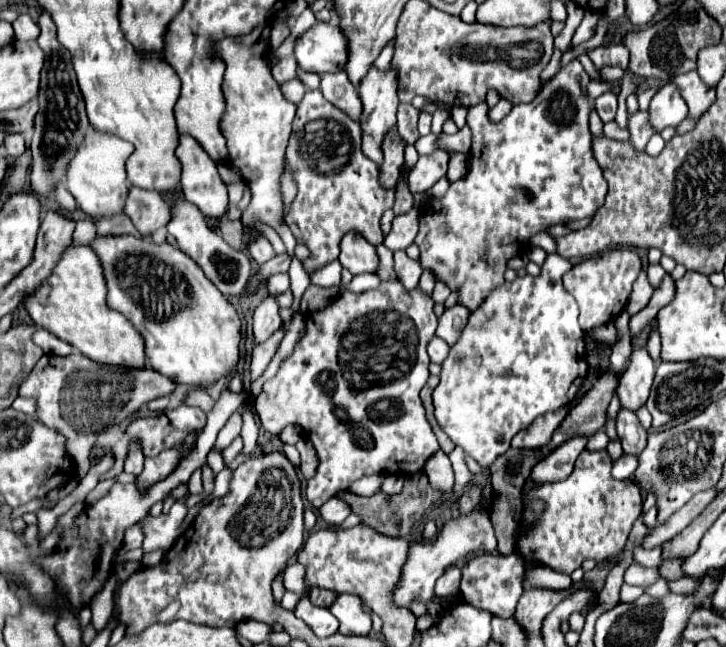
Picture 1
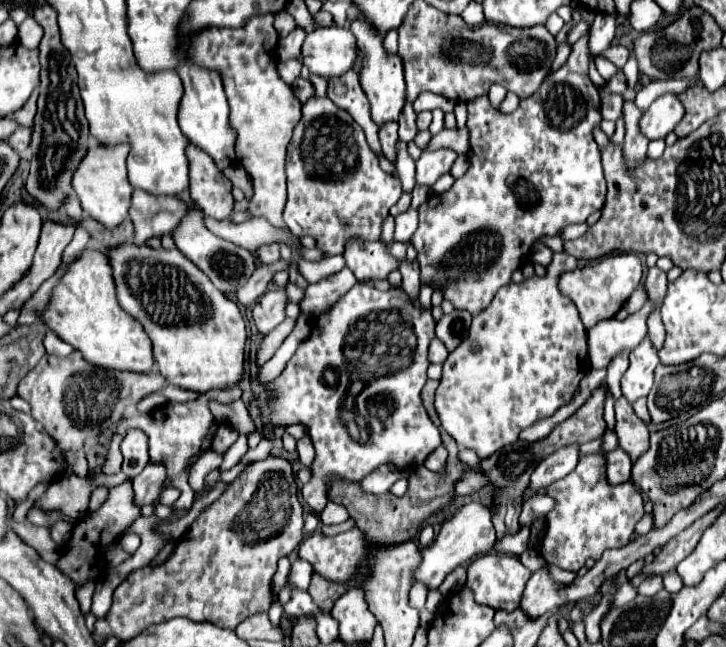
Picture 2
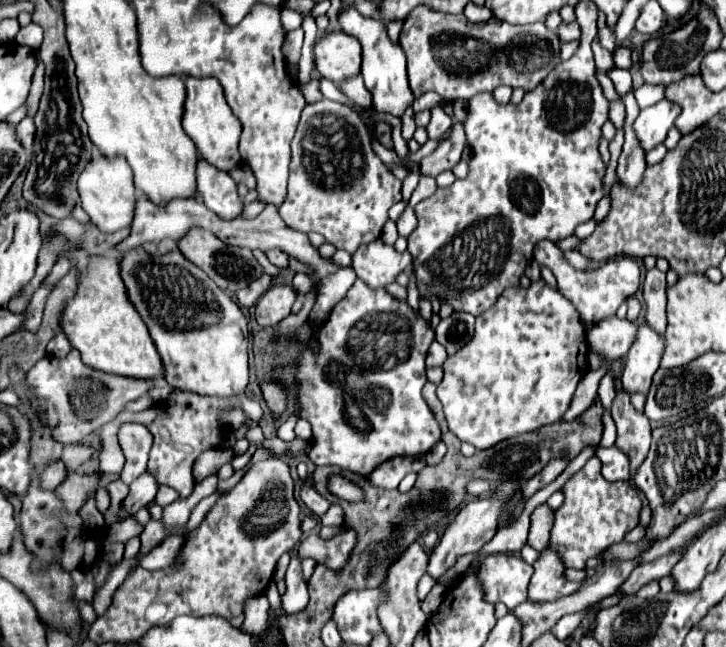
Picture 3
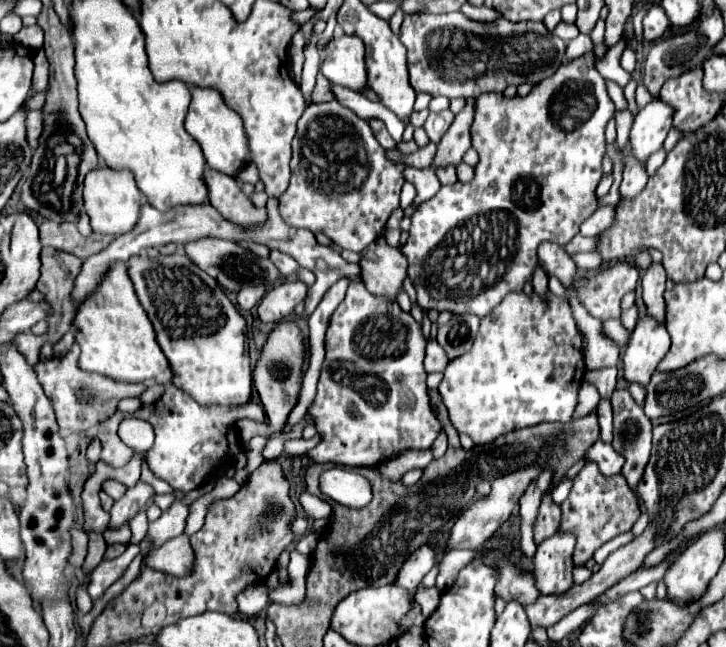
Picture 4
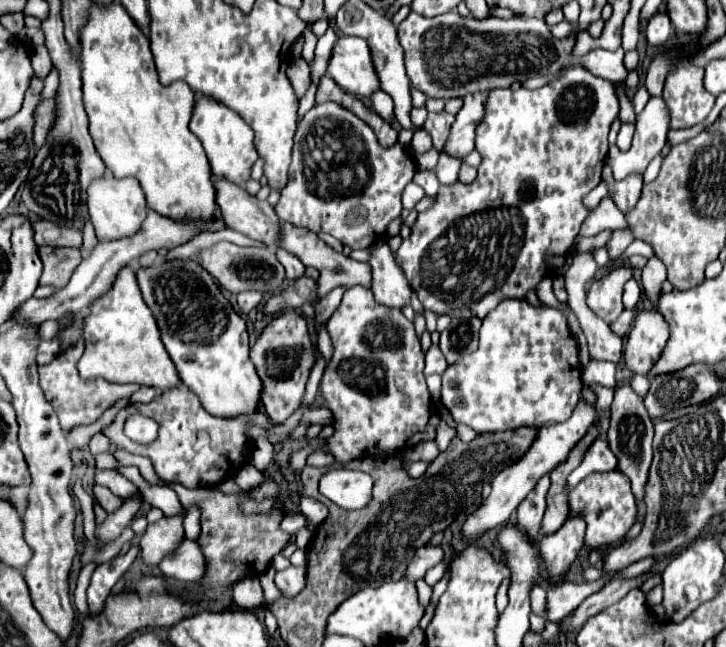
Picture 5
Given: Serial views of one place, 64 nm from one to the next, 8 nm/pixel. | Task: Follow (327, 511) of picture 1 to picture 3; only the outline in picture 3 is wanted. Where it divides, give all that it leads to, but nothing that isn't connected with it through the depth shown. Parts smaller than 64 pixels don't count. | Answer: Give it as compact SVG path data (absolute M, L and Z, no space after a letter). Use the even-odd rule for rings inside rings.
M332 504L328 512L320 518L322 526L342 526L344 524L344 510L340 510L338 504Z

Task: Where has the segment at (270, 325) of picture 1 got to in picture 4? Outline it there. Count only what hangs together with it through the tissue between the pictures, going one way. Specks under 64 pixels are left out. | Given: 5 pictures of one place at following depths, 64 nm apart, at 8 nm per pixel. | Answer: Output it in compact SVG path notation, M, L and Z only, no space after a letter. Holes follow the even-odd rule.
M284 280L282 284L270 288L258 304L258 318L262 322L286 320L292 314L294 306L304 300L306 290L308 288L298 280Z

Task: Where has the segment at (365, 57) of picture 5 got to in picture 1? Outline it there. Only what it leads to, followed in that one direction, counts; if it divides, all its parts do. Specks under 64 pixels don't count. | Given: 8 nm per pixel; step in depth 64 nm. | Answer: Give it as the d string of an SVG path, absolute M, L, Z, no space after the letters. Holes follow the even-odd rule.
M316 22L294 46L296 62L306 72L336 72L342 70L348 56L346 38L338 26L330 22Z

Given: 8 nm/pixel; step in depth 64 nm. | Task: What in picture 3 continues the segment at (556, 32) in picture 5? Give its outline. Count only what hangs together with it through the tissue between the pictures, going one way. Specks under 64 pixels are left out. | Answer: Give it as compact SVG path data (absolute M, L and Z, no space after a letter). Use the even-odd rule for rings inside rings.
M576 21L571 23L562 22L558 27L557 33L564 42L576 41L581 35L580 26L576 24Z

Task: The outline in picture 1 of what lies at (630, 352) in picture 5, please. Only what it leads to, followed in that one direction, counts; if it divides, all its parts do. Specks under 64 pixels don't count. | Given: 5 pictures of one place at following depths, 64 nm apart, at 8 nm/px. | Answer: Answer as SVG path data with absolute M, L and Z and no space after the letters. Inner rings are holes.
M646 348L634 350L630 358L632 358L630 366L622 374L620 384L616 388L616 394L620 398L620 406L636 412L648 400L656 366L654 366L652 358L648 356Z

